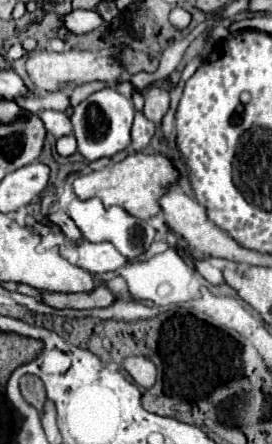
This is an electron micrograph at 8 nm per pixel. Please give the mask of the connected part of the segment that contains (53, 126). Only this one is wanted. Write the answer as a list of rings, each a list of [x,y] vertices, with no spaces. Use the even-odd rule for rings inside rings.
[[[45,110],[39,114],[39,118],[43,120],[47,132],[51,132],[55,138],[67,136],[71,134],[71,120],[65,112],[57,112],[57,110]]]

